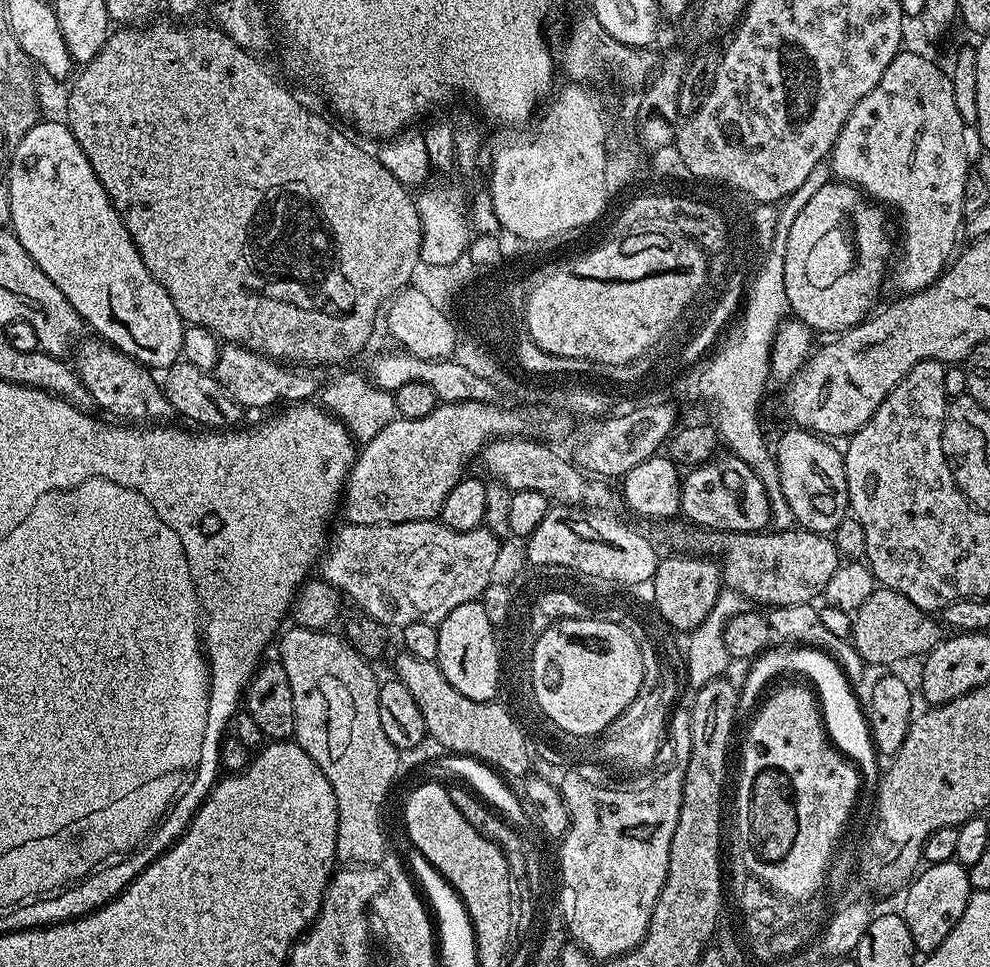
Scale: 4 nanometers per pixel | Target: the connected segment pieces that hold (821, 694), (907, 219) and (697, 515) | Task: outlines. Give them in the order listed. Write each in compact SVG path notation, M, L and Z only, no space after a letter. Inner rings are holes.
M777 646L769 647L760 653L755 660L751 661L748 677L744 680L744 688L740 692L741 705L759 705L765 695L764 687L771 682L775 676L783 672L797 672L814 689L818 697L818 703L822 709L824 726L828 730L828 739L848 757L856 766L863 783L872 786L879 781L882 775L881 765L876 765L878 753L872 744L872 735L868 733L868 718L865 709L862 707L862 700L856 697L857 689L848 680L847 674L827 655L827 653L816 648L801 646Z
M901 50L894 62L886 66L886 74L882 74L878 86L850 110L850 118L846 118L834 142L830 153L831 175L837 181L853 184L865 196L889 209L892 207L900 215L904 256L897 258L896 269L890 272L897 293L921 292L934 284L957 251L956 235L961 235L966 219L962 194L966 194L966 178L970 171L968 152L964 149L964 131L966 125L954 102L951 75L922 53Z
M729 455L728 460L720 460L721 458L713 458L707 464L697 464L691 469L692 472L683 477L682 480L682 502L680 510L683 519L688 519L692 526L699 526L704 530L714 532L762 532L769 527L772 515L770 514L770 502L766 498L766 490L762 486L762 482L758 482L758 478L754 474L754 470L750 470L750 466L746 466L746 462L742 462L737 456Z

